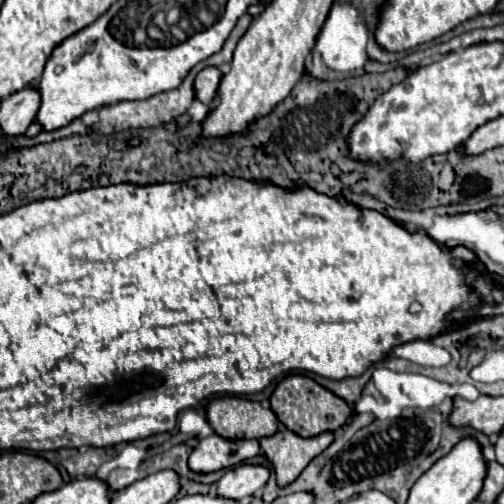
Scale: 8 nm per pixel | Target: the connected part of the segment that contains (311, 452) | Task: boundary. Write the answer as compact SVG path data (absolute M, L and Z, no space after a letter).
M280 430L270 438L260 440L260 448L270 462L276 484L280 488L292 484L302 470L332 444L332 432L314 438L302 438L290 430Z

